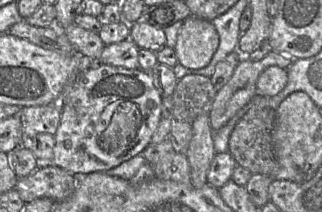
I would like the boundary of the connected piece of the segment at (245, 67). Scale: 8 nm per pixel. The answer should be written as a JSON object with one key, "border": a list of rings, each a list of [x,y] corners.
{"border":[[[275,50],[259,61],[242,56],[231,78],[218,90],[214,99],[209,112],[213,131],[227,124],[239,110],[250,104],[258,95],[257,80],[266,68],[272,65],[288,68],[296,59],[290,53]]]}

